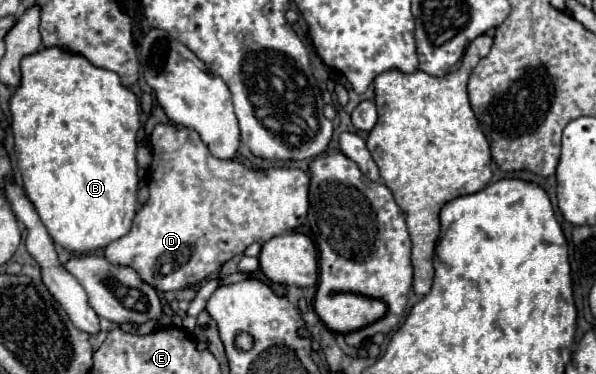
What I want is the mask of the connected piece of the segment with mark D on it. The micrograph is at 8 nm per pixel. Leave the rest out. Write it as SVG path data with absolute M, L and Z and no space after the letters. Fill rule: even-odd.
M156 125L152 135L150 135L150 143L152 143L152 167L150 167L150 183L148 183L148 189L150 189L150 197L148 201L144 203L144 207L136 213L134 217L134 223L132 223L132 231L128 235L124 235L124 239L116 239L116 243L110 243L106 249L104 249L104 255L108 257L110 263L116 263L116 265L130 265L134 267L140 277L150 283L152 287L160 289L160 291L176 291L176 289L184 289L186 285L196 285L200 283L202 279L214 275L228 259L232 259L234 255L242 253L248 245L252 243L266 243L268 239L276 237L276 235L282 235L282 233L288 233L288 231L294 231L298 227L302 227L306 223L306 215L308 215L308 187L310 187L310 175L298 167L272 167L268 171L258 171L258 169L250 169L238 161L232 161L232 159L218 159L210 153L210 149L202 143L200 135L194 131L194 129L188 129L188 127L174 127L174 125Z

